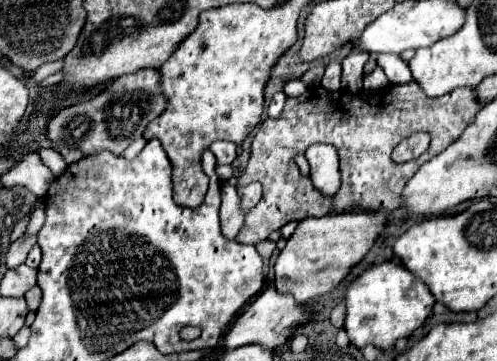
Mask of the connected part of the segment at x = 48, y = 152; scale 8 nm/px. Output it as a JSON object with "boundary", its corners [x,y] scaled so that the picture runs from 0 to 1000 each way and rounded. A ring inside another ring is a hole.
{"boundary":[[[74,413],[74,429],[107,474],[107,485],[119,485],[119,474],[135,463],[135,452],[127,446],[127,435],[111,413]]]}

